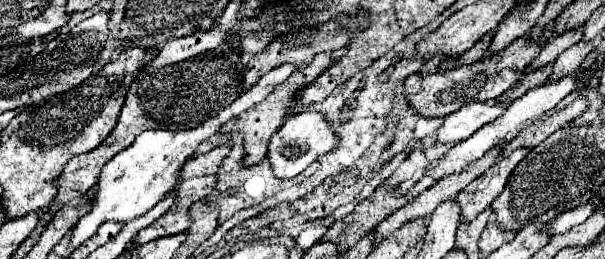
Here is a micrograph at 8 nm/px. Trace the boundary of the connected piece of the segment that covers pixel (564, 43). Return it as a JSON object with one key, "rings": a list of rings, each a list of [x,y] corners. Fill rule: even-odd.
{"rings":[[[577,27],[577,29],[571,29],[571,31],[563,33],[563,35],[557,35],[557,37],[553,37],[553,39],[549,39],[549,41],[543,41],[541,53],[531,61],[531,65],[527,65],[525,73],[535,71],[535,69],[541,69],[541,67],[553,63],[559,53],[563,53],[563,51],[569,49],[571,45],[579,43],[579,41],[581,41],[581,35],[583,35],[583,27]]]}

